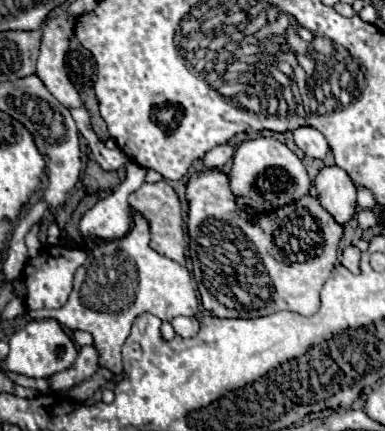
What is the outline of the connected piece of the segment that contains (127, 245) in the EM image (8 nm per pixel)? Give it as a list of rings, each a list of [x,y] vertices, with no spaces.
[[[134,214],[134,226],[124,238],[100,242],[88,254],[88,262],[82,268],[78,268],[76,278],[74,278],[74,288],[70,292],[68,302],[62,308],[58,308],[58,310],[30,310],[28,314],[34,320],[54,318],[70,330],[90,332],[94,336],[94,348],[98,350],[98,364],[102,368],[108,368],[114,374],[122,374],[120,348],[122,348],[124,340],[128,338],[130,326],[132,326],[136,316],[150,312],[154,316],[158,316],[162,322],[170,322],[172,318],[176,318],[180,314],[182,316],[196,316],[196,312],[198,312],[197,284],[192,274],[184,266],[180,266],[178,262],[160,256],[156,250],[152,250],[148,246],[148,242],[150,242],[150,228],[140,214]]]

